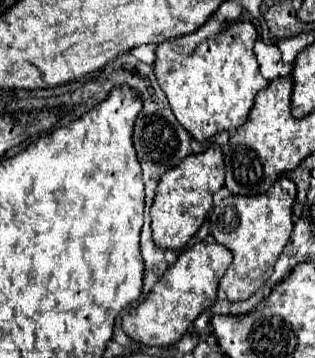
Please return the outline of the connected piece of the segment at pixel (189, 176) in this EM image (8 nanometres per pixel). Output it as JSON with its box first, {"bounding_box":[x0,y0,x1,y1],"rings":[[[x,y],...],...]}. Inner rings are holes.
{"bounding_box":[150,144,224,250],"rings":[[[212,144],[206,152],[184,158],[176,168],[168,170],[156,188],[154,204],[150,208],[152,238],[162,250],[182,250],[198,232],[212,208],[212,196],[224,186],[224,160],[222,150]]]}

